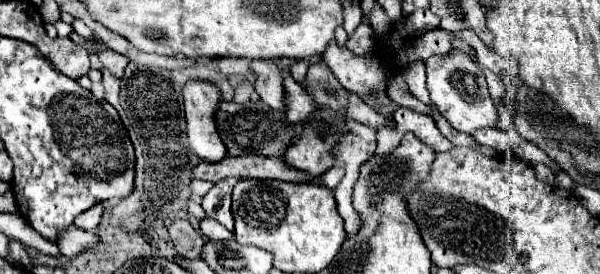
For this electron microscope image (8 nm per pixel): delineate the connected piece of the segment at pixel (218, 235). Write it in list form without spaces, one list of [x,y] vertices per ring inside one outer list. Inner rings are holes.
[[[202,219],[200,221],[200,233],[206,235],[210,241],[226,241],[226,239],[232,239],[232,233],[226,231],[222,225],[218,225],[218,221],[214,219]]]

